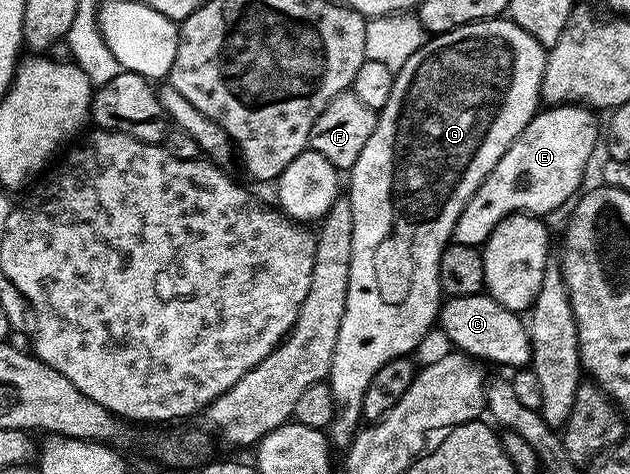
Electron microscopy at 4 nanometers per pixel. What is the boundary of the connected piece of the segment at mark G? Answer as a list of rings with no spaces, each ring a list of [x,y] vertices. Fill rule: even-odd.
[[[509,17],[481,19],[446,31],[443,35],[427,38],[422,47],[416,49],[416,53],[412,53],[412,57],[408,57],[408,61],[405,61],[403,67],[395,74],[392,93],[388,96],[388,105],[384,105],[381,111],[377,112],[376,129],[372,129],[372,137],[368,137],[360,157],[356,157],[356,165],[348,172],[350,178],[348,198],[352,205],[352,265],[348,273],[348,301],[344,305],[344,321],[340,321],[340,337],[336,337],[336,353],[332,353],[332,369],[328,376],[330,392],[334,398],[334,419],[328,428],[328,438],[335,448],[349,447],[359,430],[364,393],[368,385],[372,385],[372,377],[376,377],[376,373],[379,369],[384,369],[388,361],[414,353],[410,351],[417,349],[418,342],[429,333],[433,323],[435,326],[440,315],[440,300],[443,298],[438,284],[442,251],[446,244],[451,242],[454,226],[464,205],[468,205],[468,201],[474,196],[476,189],[480,189],[488,173],[492,173],[496,161],[504,157],[512,141],[516,141],[524,125],[528,125],[530,118],[539,110],[546,53],[547,48],[541,47],[534,37],[524,33],[524,29],[520,29],[520,25],[516,25]]]

